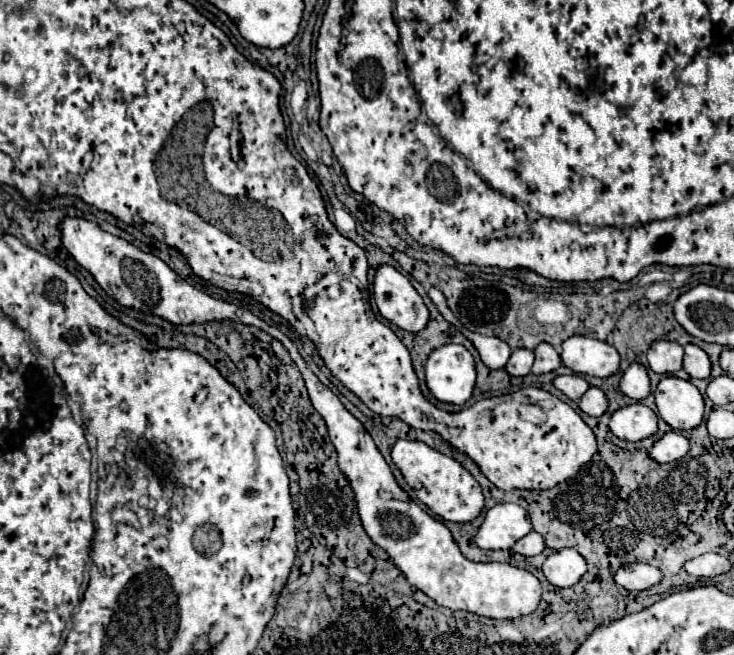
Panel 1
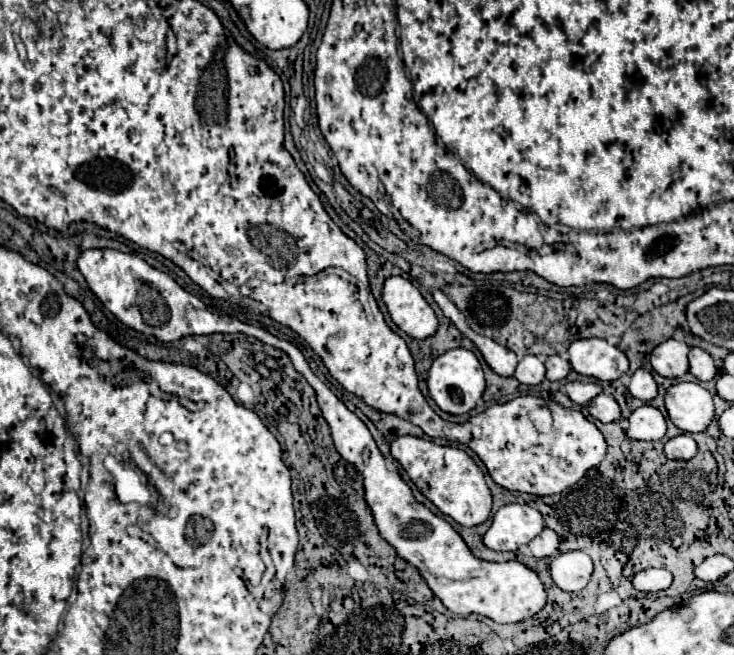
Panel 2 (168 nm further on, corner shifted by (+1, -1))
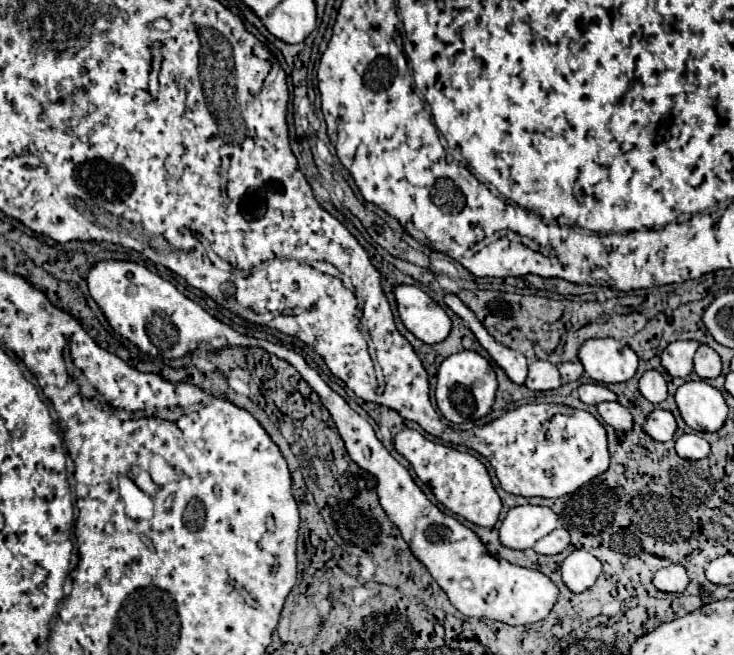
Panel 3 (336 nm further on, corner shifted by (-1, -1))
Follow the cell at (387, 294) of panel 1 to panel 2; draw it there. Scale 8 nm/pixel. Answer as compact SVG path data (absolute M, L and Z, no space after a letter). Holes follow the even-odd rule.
M390 276L382 288L382 300L394 324L408 336L424 340L438 328L438 320L420 290L402 276Z

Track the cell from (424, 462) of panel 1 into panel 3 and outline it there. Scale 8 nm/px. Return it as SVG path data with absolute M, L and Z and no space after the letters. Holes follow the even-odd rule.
M412 428L400 430L394 438L394 446L396 446L398 454L402 454L412 464L416 476L422 482L426 482L428 486L432 486L432 492L438 498L438 502L444 504L450 512L454 512L478 526L494 526L498 522L500 510L502 510L502 500L492 486L486 466L476 456L454 450L440 442L432 442L432 440L424 438L418 430L412 430Z

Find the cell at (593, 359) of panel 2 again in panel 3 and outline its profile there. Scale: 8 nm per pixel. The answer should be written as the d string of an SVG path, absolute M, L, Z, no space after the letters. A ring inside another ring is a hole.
M614 338L586 340L578 356L586 374L604 384L628 382L638 370L636 352Z

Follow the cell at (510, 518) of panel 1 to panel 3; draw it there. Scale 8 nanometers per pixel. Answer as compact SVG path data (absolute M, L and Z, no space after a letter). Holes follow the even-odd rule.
M516 506L500 526L500 542L514 550L532 548L542 536L558 528L558 516L546 506Z

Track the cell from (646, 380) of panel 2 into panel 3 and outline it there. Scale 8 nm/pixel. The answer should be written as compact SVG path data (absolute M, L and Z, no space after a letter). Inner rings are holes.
M648 370L642 378L640 378L640 384L638 384L642 396L646 400L650 400L652 404L658 404L662 400L666 400L668 396L668 384L664 380L664 376L656 370Z

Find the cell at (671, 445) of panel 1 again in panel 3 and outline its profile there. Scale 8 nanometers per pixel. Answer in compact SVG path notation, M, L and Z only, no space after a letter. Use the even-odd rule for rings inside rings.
M682 434L676 440L676 452L688 460L702 460L710 454L710 444L700 434Z

